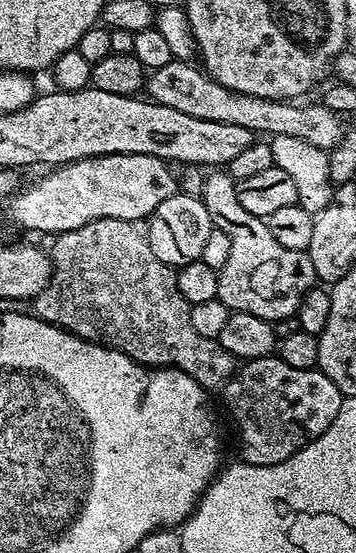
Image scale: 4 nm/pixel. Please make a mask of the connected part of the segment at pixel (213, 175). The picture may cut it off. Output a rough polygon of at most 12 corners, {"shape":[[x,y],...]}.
{"shape":[[211,170],[201,199],[229,234],[218,300],[232,312],[292,319],[316,287],[306,252],[285,250]]}

